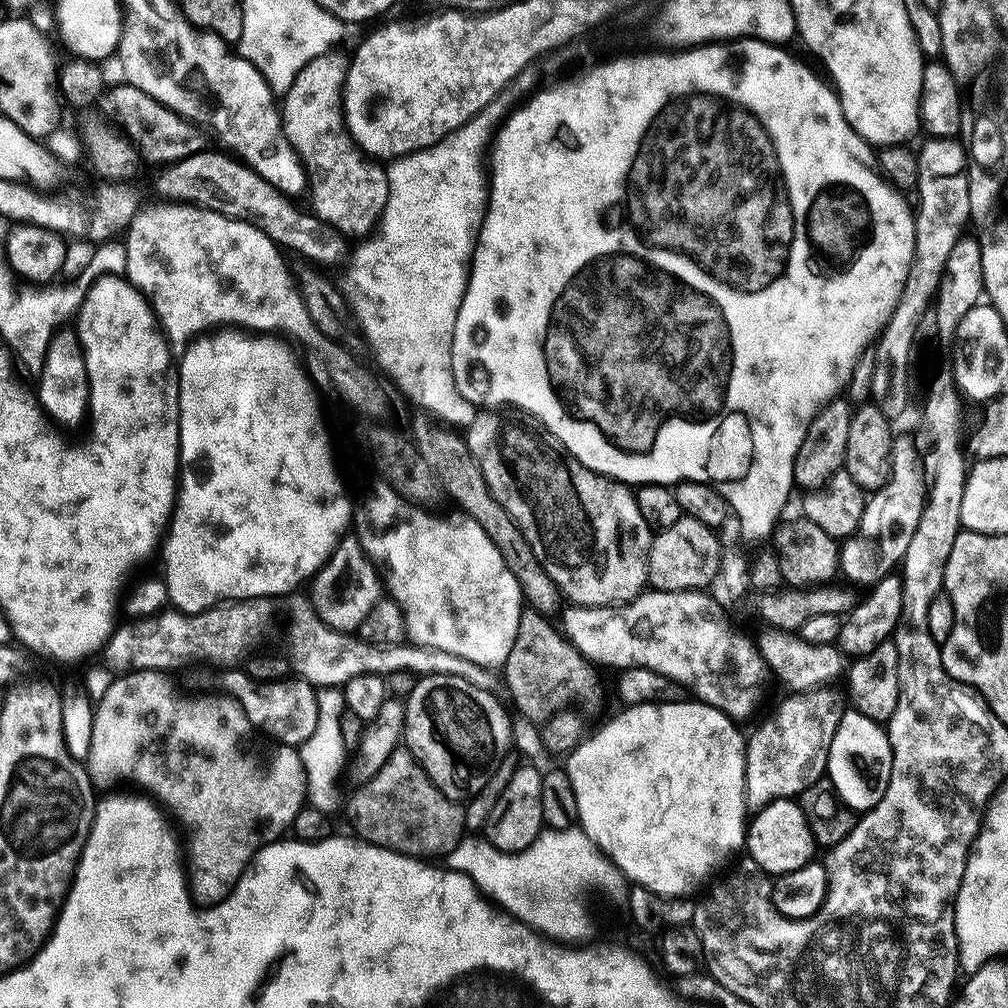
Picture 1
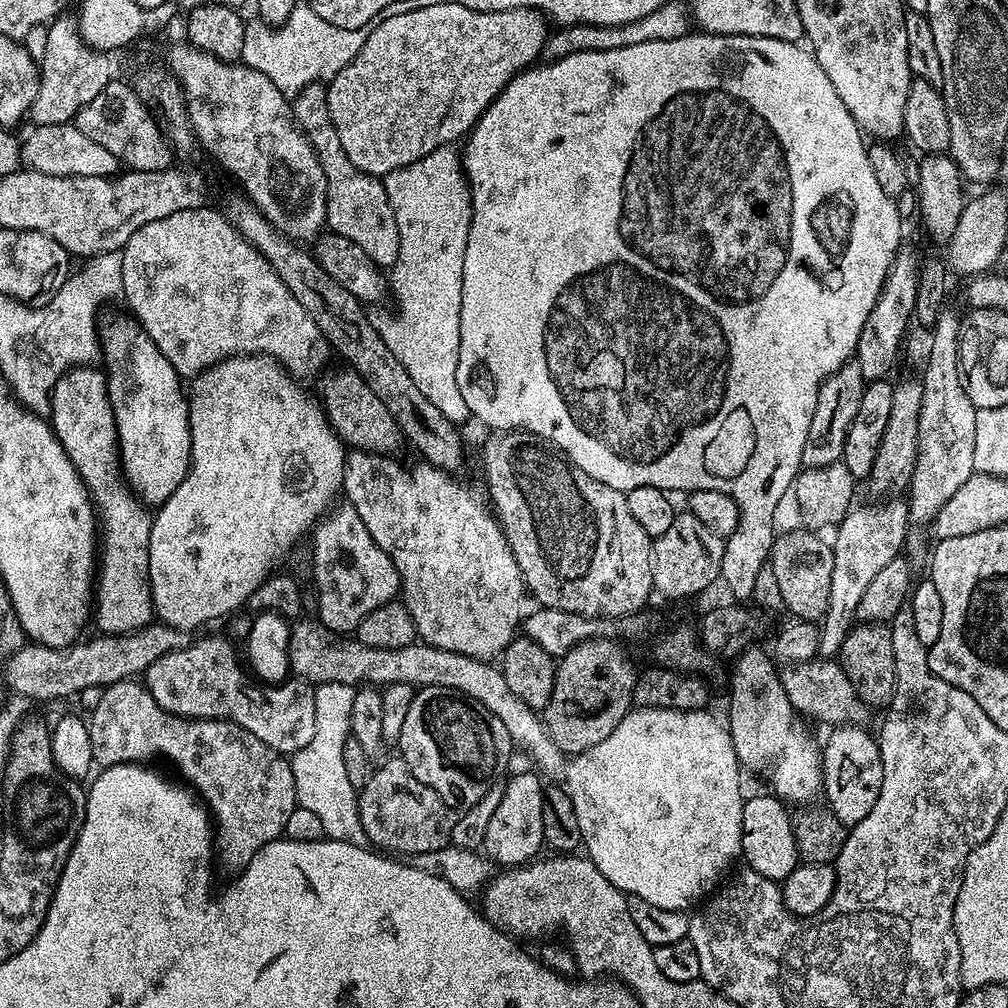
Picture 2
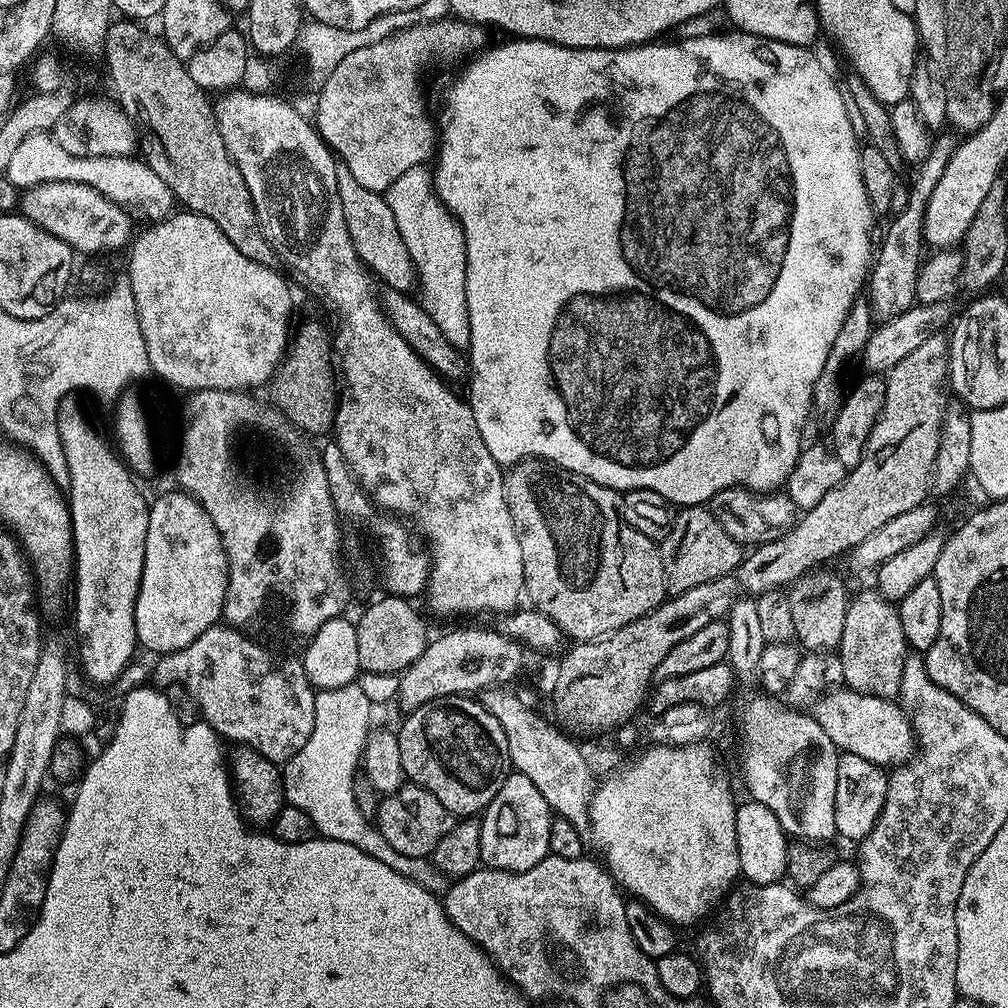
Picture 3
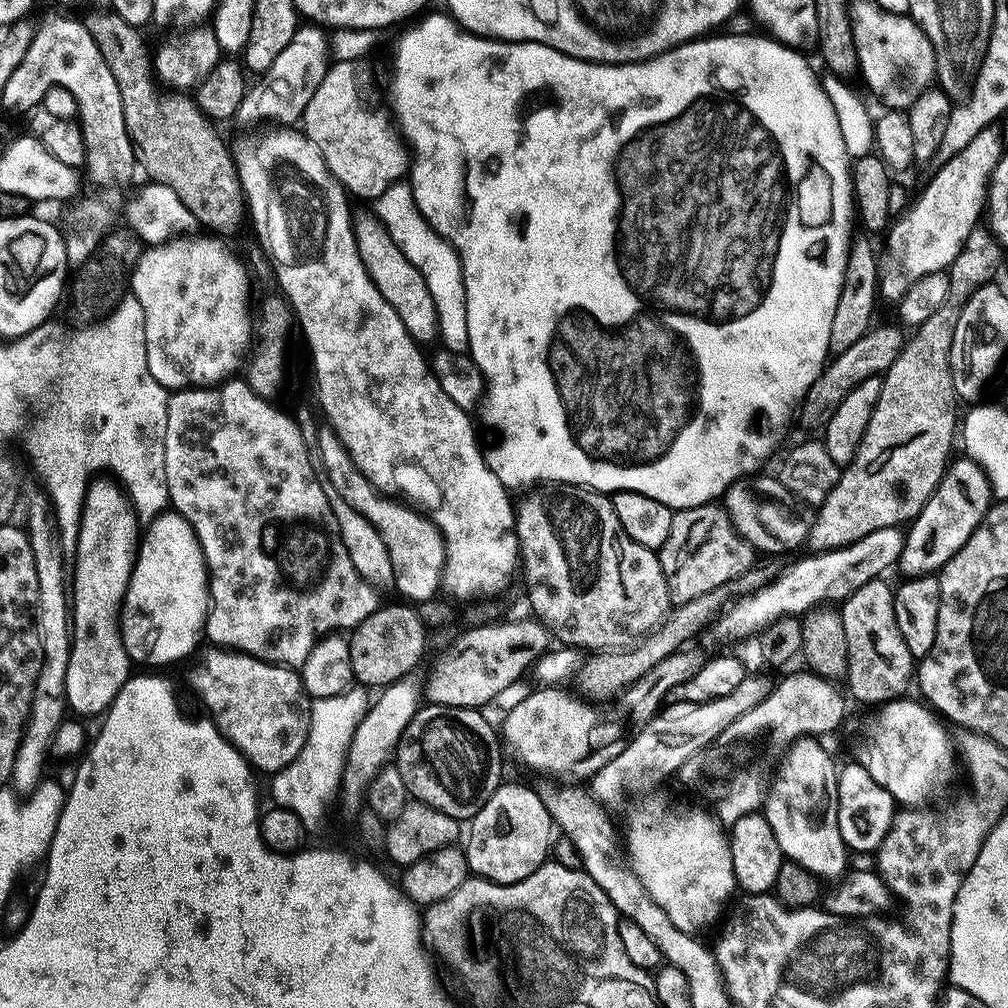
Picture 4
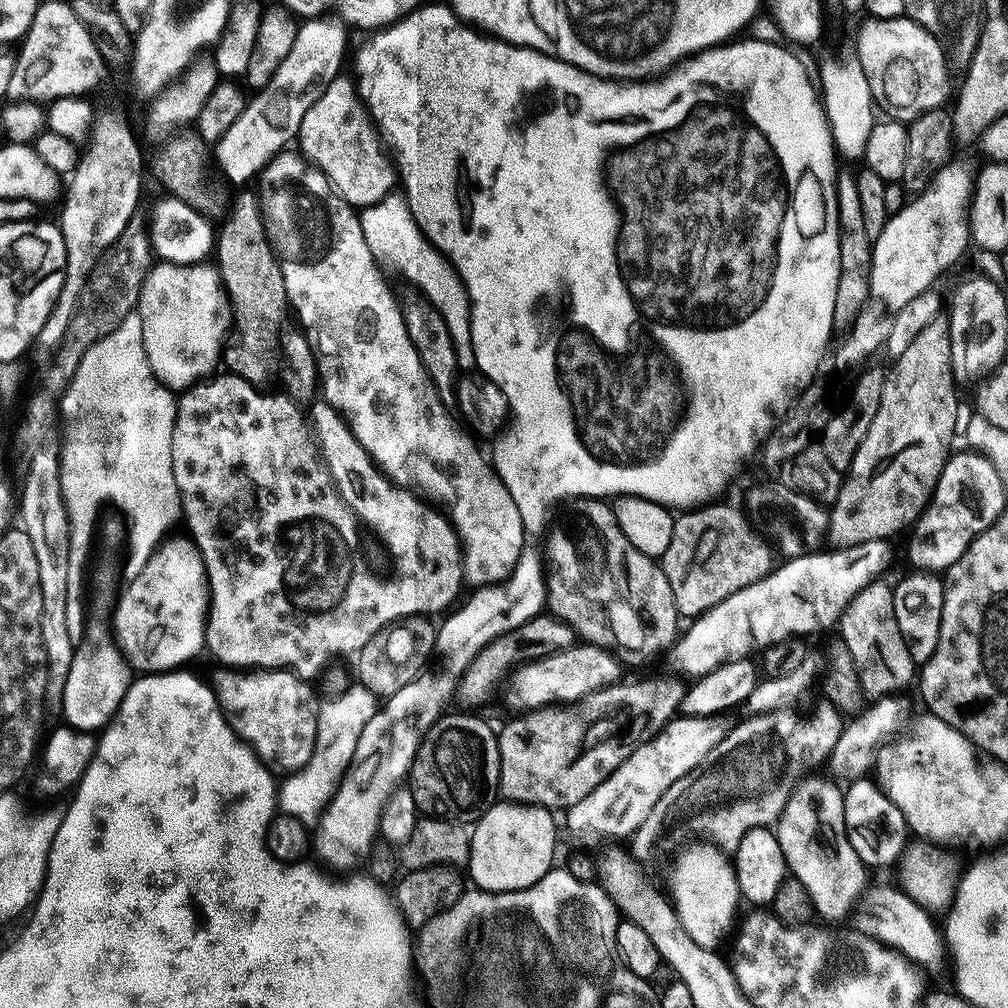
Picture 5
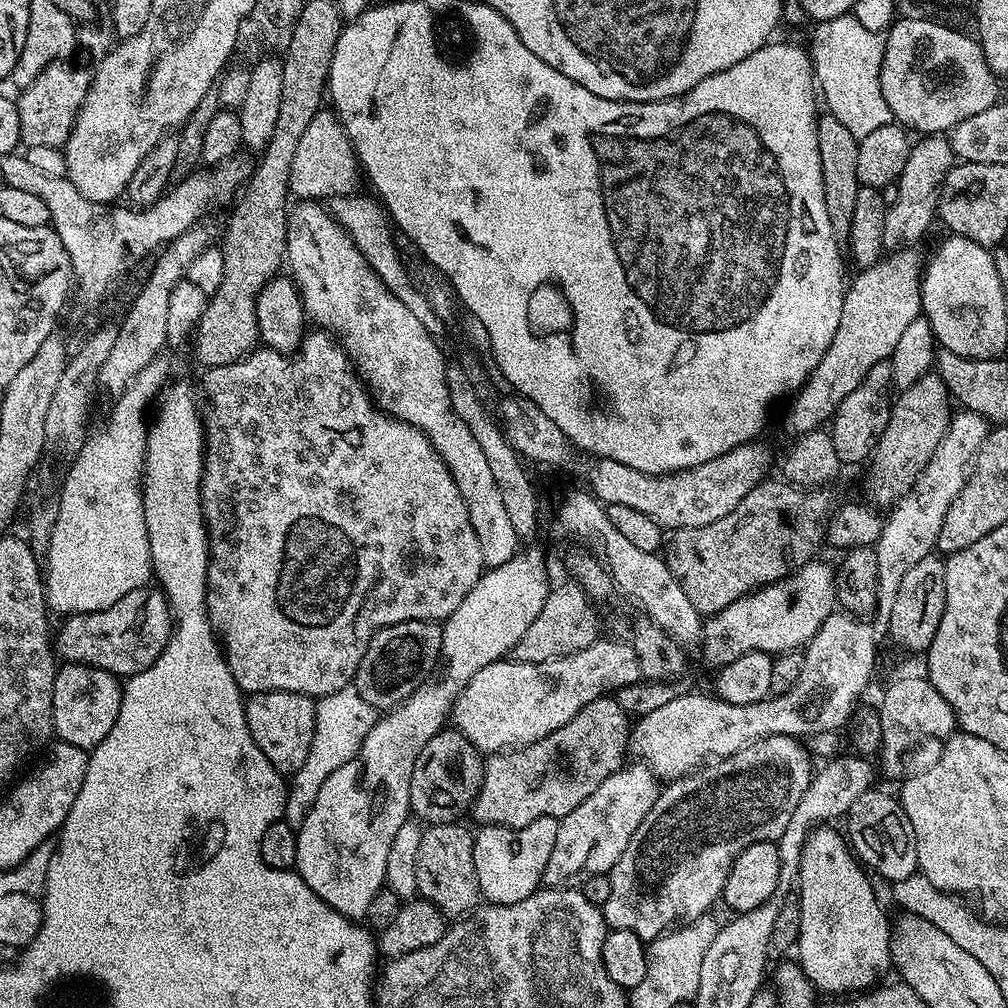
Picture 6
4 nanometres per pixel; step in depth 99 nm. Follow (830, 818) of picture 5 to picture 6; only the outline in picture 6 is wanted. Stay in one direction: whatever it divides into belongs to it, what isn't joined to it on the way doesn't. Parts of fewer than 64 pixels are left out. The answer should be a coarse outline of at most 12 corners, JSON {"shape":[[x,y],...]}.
{"shape":[[808,834],[798,963],[817,993],[889,971],[892,928],[845,837]]}

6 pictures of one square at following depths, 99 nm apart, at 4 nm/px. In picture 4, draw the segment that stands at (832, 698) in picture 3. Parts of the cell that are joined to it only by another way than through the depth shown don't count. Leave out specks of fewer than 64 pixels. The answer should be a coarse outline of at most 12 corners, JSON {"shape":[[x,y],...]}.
{"shape":[[919,699],[889,700],[855,759],[897,805],[920,806],[953,743]]}

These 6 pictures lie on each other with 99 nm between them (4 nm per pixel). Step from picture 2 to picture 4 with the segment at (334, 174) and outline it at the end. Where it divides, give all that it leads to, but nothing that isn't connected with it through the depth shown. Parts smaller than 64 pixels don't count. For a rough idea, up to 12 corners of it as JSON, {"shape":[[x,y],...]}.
{"shape":[[375,211],[352,217],[358,254],[421,346],[437,339],[426,278]]}

